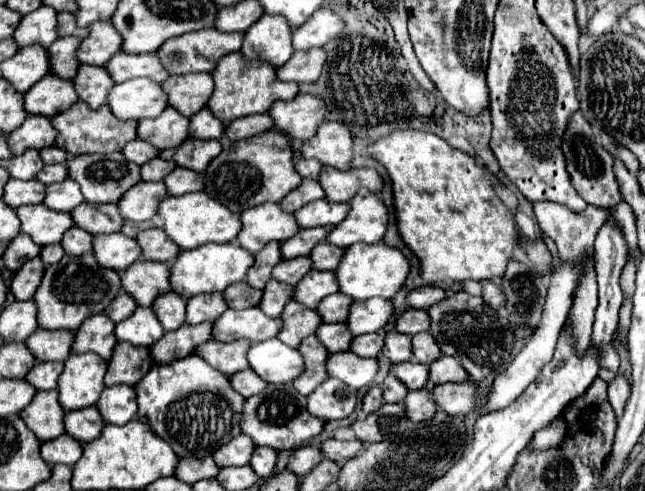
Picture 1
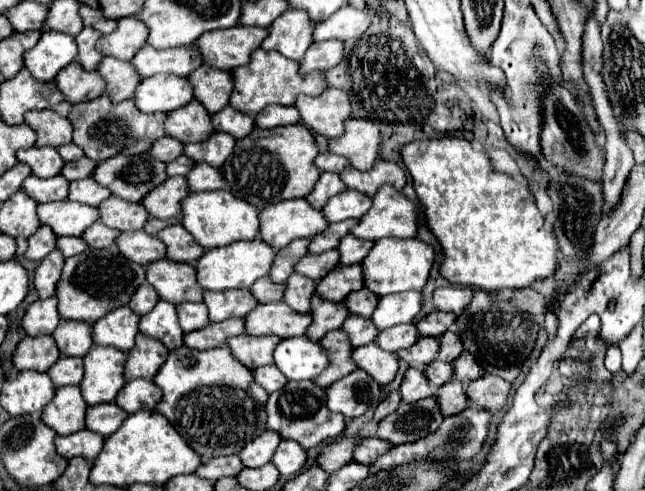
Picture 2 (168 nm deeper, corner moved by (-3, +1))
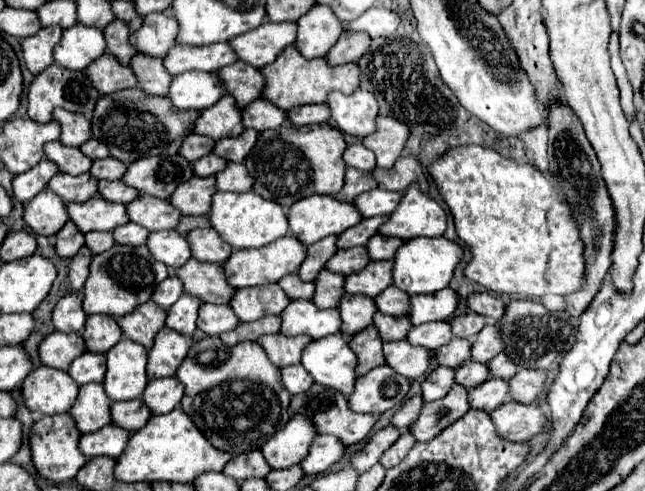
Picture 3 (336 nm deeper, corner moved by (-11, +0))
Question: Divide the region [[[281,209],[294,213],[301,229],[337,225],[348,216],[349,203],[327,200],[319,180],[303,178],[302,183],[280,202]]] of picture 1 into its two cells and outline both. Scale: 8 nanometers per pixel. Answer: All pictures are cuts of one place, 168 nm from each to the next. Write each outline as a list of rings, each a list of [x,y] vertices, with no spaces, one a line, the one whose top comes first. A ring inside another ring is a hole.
[[[303,178],[302,183],[292,192],[289,192],[280,202],[281,209],[286,212],[296,212],[310,202],[325,198],[325,192],[322,189],[319,180]]]
[[[318,199],[296,210],[294,216],[301,229],[315,228],[327,225],[337,225],[348,216],[351,209],[349,203],[337,203]]]

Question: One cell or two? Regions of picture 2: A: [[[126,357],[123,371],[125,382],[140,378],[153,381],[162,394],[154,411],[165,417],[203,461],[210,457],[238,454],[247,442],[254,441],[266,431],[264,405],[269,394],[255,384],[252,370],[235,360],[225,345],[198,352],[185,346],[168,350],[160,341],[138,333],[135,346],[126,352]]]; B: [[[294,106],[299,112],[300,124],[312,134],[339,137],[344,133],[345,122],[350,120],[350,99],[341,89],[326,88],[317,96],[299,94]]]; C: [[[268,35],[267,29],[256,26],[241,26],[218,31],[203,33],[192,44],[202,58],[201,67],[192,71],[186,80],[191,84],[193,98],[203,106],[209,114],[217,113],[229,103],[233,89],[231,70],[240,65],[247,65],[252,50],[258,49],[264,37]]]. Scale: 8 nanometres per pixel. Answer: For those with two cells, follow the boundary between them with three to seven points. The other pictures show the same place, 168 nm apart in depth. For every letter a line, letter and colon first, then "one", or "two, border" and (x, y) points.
A: two, border (170, 350), (161, 365), (152, 379)
B: one
C: two, border (201, 64), (215, 68), (229, 71)

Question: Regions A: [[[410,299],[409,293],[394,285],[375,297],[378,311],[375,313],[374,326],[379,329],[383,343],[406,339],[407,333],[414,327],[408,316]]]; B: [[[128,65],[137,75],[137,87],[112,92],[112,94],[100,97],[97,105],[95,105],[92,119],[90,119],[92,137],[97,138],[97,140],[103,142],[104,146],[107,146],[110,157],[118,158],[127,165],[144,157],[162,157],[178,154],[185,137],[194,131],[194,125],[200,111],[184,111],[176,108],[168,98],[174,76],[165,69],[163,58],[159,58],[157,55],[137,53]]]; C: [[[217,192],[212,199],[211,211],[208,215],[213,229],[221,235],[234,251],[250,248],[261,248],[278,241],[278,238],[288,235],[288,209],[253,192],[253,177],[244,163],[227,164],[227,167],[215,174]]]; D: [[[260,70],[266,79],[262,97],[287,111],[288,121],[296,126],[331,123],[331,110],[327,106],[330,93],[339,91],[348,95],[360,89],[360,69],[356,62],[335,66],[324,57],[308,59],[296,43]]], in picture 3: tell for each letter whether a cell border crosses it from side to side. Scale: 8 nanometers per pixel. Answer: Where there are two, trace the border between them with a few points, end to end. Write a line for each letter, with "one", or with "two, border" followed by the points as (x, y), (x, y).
A: two, border (377, 311), (397, 316), (407, 315)
B: two, border (137, 87), (147, 93), (167, 97)
C: two, border (251, 189), (241, 192), (217, 191)
D: two, border (326, 103), (308, 103), (292, 107), (287, 111)

